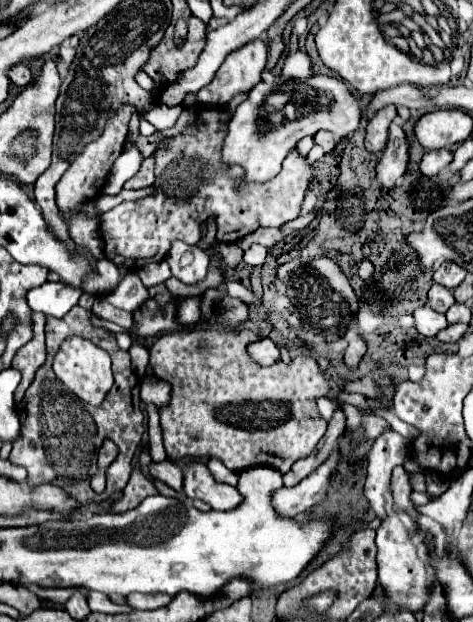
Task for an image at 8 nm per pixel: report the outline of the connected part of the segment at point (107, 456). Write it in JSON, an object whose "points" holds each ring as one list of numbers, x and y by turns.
{"points":[[105,440,103,446,101,446,101,450,99,450,99,460,97,460,97,464,99,464,99,466,101,466,101,464,111,464,115,456,117,456,117,446,115,446,111,440]]}

